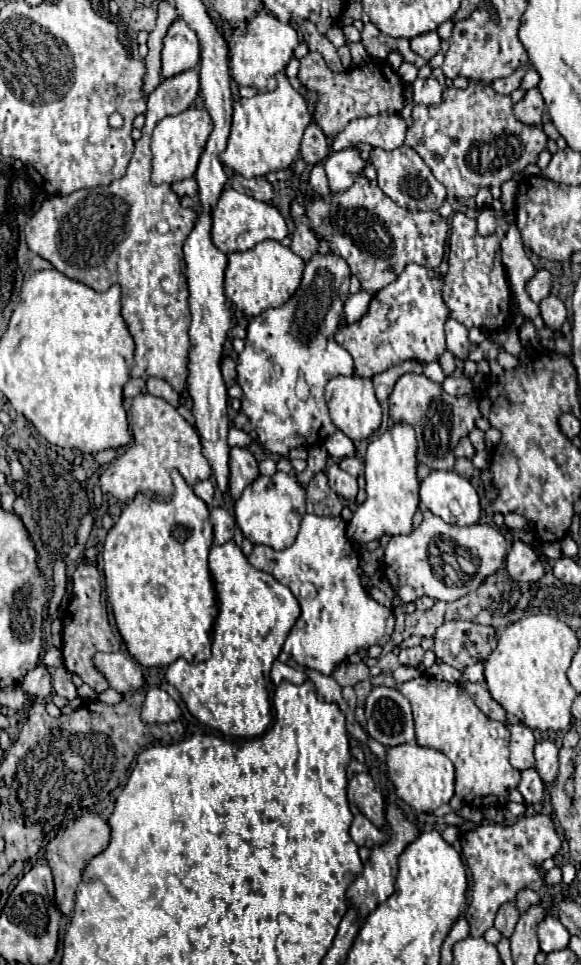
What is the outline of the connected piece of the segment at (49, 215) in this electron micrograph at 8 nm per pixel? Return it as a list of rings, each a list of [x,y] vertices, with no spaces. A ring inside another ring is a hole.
[[[196,70],[180,72],[172,78],[166,78],[158,84],[158,88],[148,96],[148,112],[146,124],[142,128],[142,138],[136,142],[134,156],[128,164],[124,178],[114,180],[110,186],[100,186],[92,190],[78,190],[70,196],[52,196],[42,208],[28,220],[24,234],[28,248],[48,260],[58,272],[64,276],[78,280],[96,292],[104,292],[110,284],[122,286],[122,318],[136,342],[134,352],[134,368],[132,376],[148,380],[150,376],[166,380],[178,394],[186,390],[186,374],[188,374],[188,326],[190,326],[190,310],[188,310],[188,286],[184,276],[184,252],[182,246],[192,232],[198,214],[192,208],[182,208],[180,198],[170,190],[170,184],[162,184],[160,188],[150,184],[150,136],[154,126],[166,118],[188,110],[200,90],[200,80]],[[166,220],[170,224],[170,232],[160,234],[156,224]]]

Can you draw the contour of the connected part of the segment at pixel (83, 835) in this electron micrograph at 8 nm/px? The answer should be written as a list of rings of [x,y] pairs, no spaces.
[[[86,812],[82,818],[74,820],[72,826],[66,826],[64,830],[60,830],[56,838],[52,838],[52,842],[46,846],[46,860],[52,868],[54,884],[56,884],[56,906],[64,916],[72,914],[74,892],[76,892],[76,886],[82,882],[86,864],[108,846],[108,840],[110,840],[108,824],[98,814]]]

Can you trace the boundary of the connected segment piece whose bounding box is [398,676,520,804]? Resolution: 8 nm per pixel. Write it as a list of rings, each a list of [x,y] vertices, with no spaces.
[[[420,676],[416,680],[408,680],[398,684],[398,690],[410,700],[414,722],[416,722],[416,742],[424,748],[434,748],[444,752],[456,766],[456,796],[462,798],[466,804],[508,804],[510,790],[518,786],[520,772],[510,766],[508,744],[510,732],[502,722],[488,718],[466,694],[466,690],[458,684],[450,684],[444,680],[436,680],[430,676]]]

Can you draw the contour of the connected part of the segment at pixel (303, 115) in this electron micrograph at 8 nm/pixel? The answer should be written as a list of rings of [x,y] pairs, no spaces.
[[[280,72],[278,86],[272,92],[256,94],[252,98],[234,100],[234,120],[228,136],[226,150],[220,154],[220,162],[244,178],[266,176],[270,172],[288,168],[300,152],[302,134],[312,122],[308,104],[300,92],[296,92],[288,78]]]

